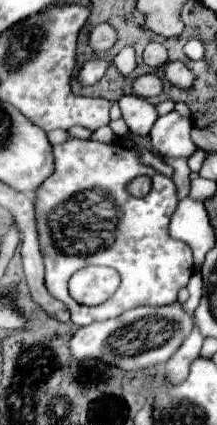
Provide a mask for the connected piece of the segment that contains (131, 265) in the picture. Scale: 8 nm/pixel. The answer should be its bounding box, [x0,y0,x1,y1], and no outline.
[35,139,193,327]

